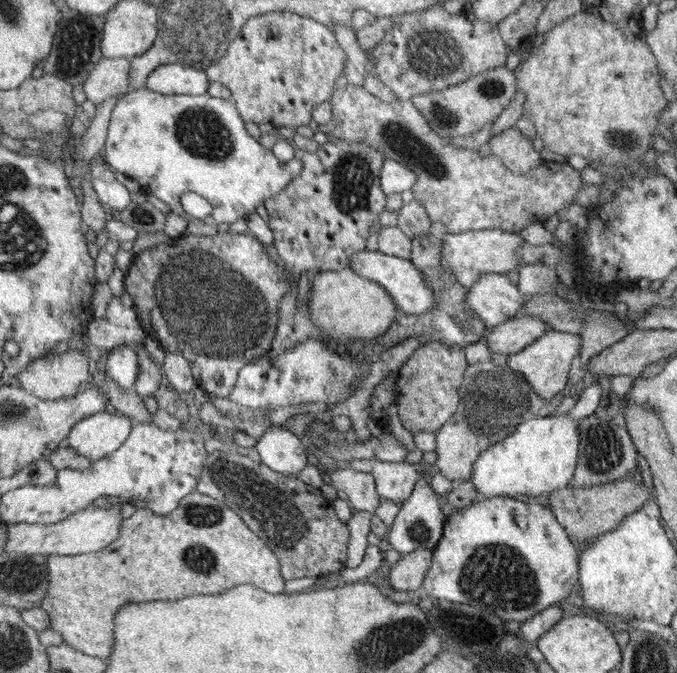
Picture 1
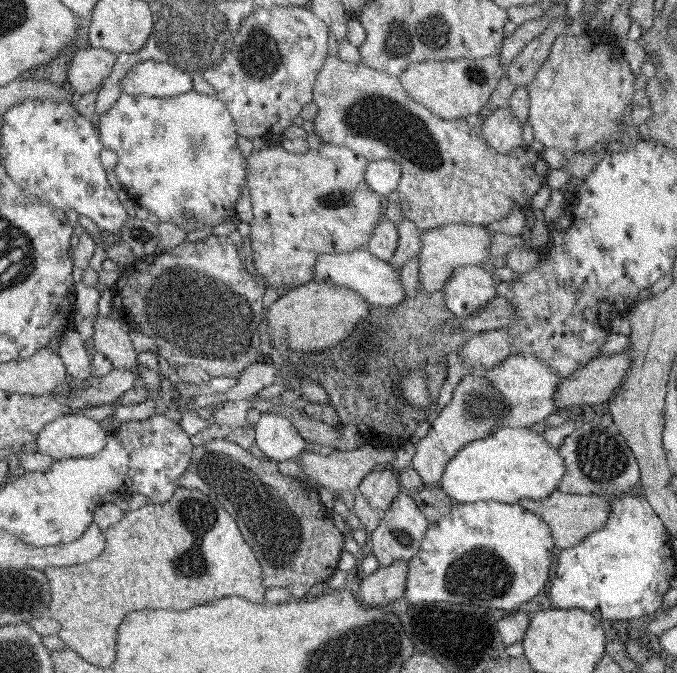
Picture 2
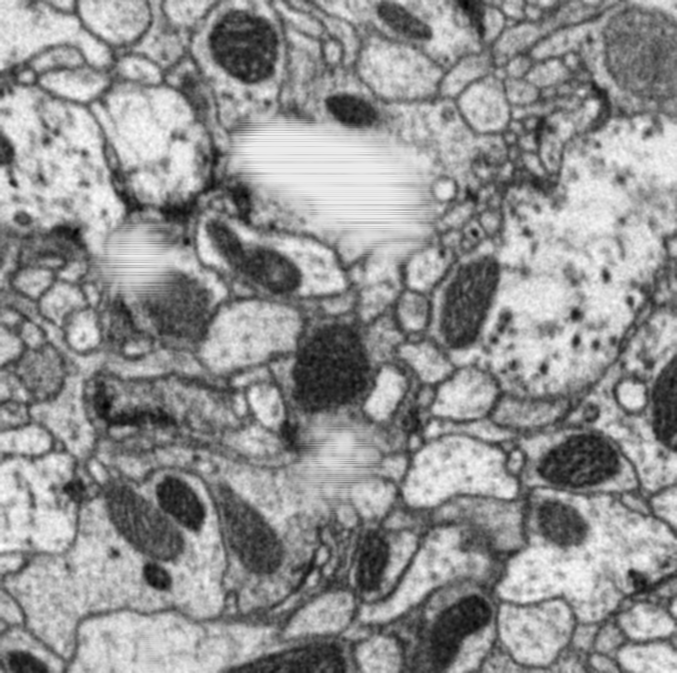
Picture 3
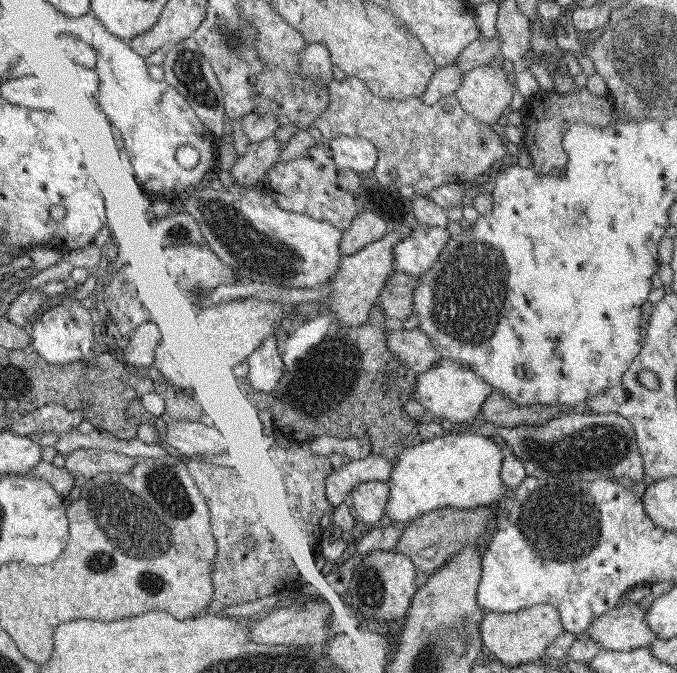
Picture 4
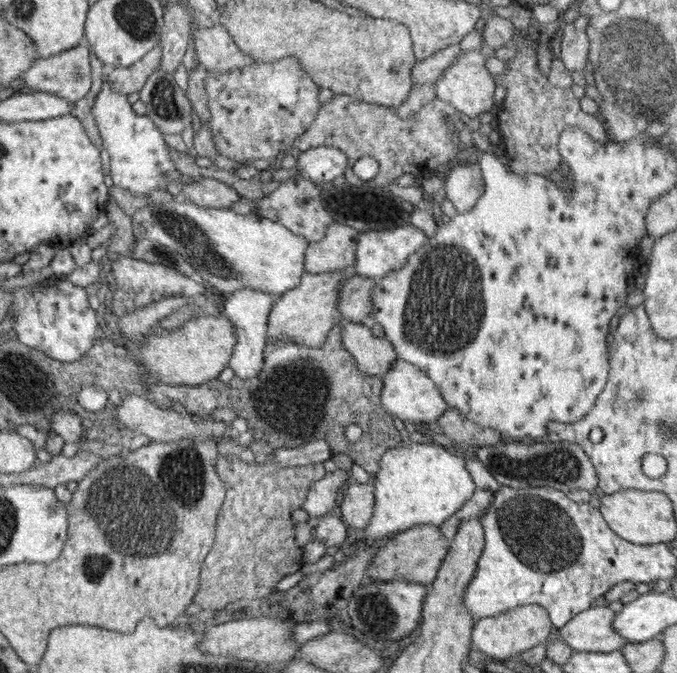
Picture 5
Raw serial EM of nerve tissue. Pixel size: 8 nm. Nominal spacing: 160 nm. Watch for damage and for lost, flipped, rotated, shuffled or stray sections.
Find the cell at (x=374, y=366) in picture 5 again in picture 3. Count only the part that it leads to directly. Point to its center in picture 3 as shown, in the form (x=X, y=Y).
(x=430, y=364)

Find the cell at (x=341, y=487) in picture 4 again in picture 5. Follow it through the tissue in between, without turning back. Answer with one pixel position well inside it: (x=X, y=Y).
(x=320, y=501)

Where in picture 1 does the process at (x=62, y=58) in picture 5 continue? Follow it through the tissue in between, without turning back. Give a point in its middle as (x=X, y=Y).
(x=110, y=79)

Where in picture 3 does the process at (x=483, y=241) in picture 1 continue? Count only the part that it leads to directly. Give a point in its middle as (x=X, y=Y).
(x=379, y=280)

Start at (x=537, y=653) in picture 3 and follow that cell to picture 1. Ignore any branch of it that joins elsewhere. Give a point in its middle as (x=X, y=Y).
(x=582, y=651)

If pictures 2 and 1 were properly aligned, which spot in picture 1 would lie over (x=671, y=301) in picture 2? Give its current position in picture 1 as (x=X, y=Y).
(x=673, y=295)

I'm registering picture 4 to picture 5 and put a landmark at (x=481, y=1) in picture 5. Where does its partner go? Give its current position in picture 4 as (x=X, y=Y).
(x=486, y=2)

